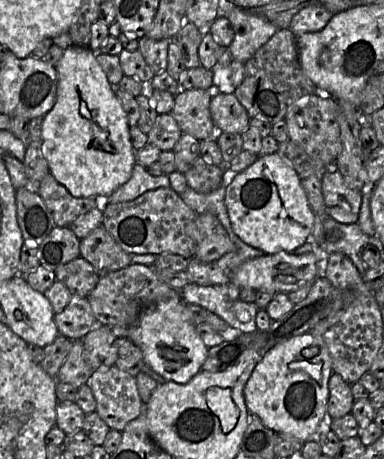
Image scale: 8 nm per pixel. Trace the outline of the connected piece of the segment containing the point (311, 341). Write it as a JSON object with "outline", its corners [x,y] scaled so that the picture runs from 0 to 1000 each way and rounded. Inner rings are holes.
{"outline":[[[810,725],[768,732],[708,756],[667,793],[633,850],[641,885],[724,946],[750,946],[786,963],[823,956],[852,913],[854,834],[865,813],[865,784],[844,743]]]}

